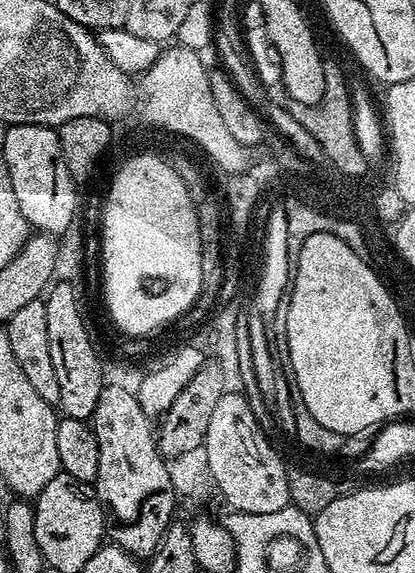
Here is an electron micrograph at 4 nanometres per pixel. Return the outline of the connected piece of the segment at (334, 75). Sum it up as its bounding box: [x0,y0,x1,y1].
[290,59,370,178]

